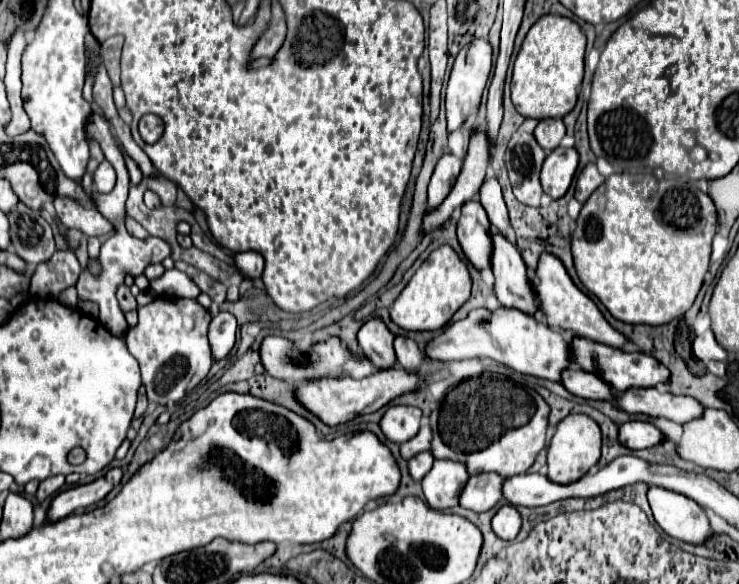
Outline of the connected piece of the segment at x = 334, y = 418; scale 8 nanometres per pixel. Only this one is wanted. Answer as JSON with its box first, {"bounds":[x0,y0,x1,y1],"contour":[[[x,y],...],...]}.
{"bounds":[294,369,418,427],"contour":[[[386,369],[386,371],[378,371],[374,375],[368,375],[364,379],[352,379],[348,375],[346,377],[310,379],[308,383],[298,385],[294,389],[294,397],[304,409],[308,409],[312,415],[316,415],[322,423],[334,427],[334,425],[354,419],[356,415],[378,411],[380,407],[390,403],[394,397],[398,397],[406,391],[414,391],[416,383],[418,383],[418,375],[414,375],[414,373],[406,373],[404,369]]]}

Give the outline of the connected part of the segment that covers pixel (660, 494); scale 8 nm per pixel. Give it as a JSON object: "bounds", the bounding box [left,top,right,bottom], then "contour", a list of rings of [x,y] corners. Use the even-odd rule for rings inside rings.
{"bounds":[648,487,712,545],"contour":[[[650,487],[648,501],[656,523],[670,537],[690,545],[704,545],[712,539],[708,515],[696,501],[664,487]]]}

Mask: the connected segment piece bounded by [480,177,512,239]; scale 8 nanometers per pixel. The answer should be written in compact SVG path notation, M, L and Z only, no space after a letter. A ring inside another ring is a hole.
M490 177L490 179L486 179L482 183L482 187L480 187L480 203L484 205L492 227L496 231L500 231L500 235L510 239L512 225L510 225L506 203L502 199L502 189L500 189L500 183L496 181L496 177Z

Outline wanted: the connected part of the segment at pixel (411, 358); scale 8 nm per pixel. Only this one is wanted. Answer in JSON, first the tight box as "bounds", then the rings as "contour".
{"bounds":[394,337,424,373],"contour":[[[396,337],[394,349],[396,349],[398,363],[406,371],[414,371],[414,373],[420,371],[420,365],[422,365],[424,357],[422,357],[422,351],[418,349],[418,345],[412,339],[408,339],[408,337]]]}

